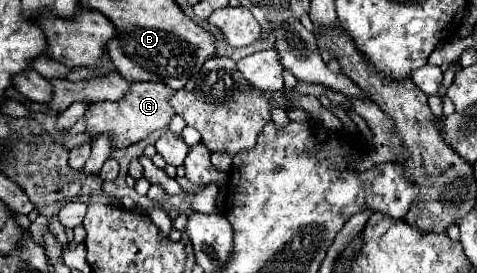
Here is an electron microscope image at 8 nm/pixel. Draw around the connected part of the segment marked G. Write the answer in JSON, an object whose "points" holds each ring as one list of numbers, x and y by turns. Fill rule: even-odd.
{"points":[[134,82,132,90,126,98,120,102,98,102,90,104,90,110,86,112,88,118,88,130,94,134,104,134,110,132,114,134,114,146,116,148,128,148,130,144,136,144,150,136,154,130,168,128,172,116,176,114,174,108,170,108,170,98,176,94,166,84,156,84,156,82]]}

